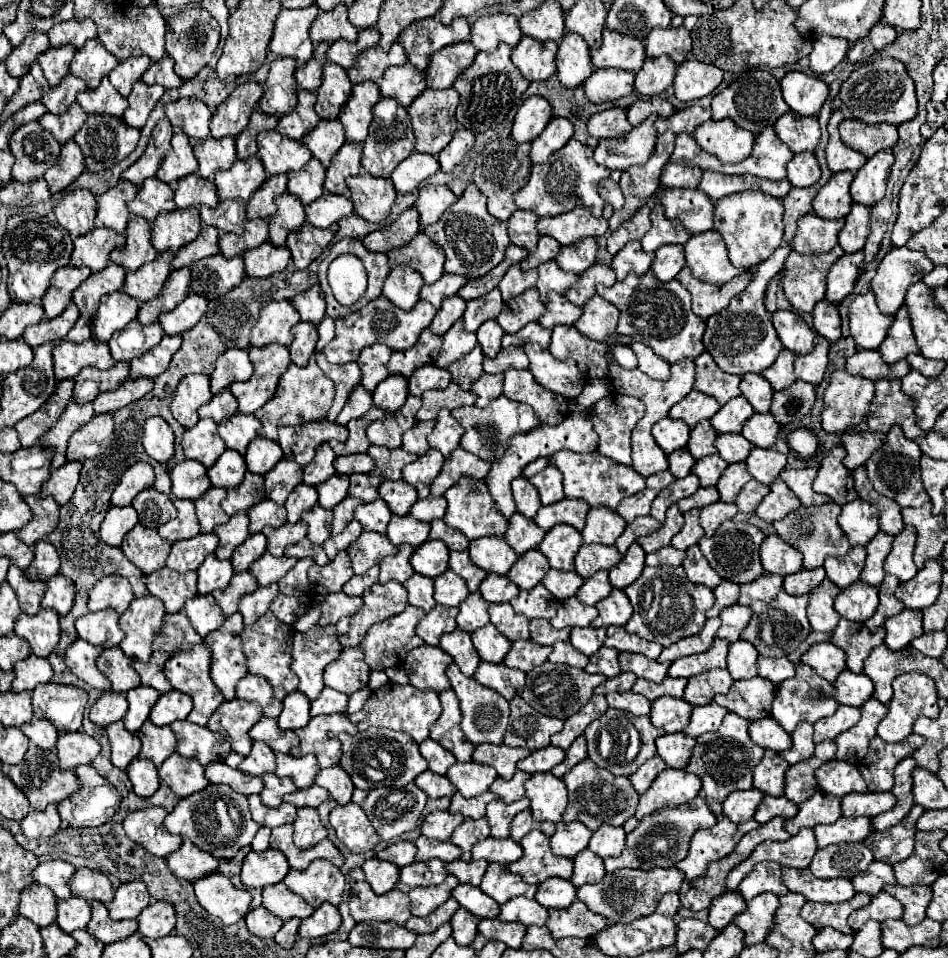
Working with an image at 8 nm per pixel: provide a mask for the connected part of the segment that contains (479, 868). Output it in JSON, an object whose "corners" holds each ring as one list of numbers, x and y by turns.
{"corners":[[452,861,446,865,448,873,456,875,460,883,470,883,470,885,480,885,484,873,486,873,486,867,488,863,486,861,470,861,470,863,464,863,464,861]]}

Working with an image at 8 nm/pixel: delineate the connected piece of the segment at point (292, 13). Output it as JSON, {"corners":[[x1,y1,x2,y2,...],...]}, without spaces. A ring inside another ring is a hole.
{"corners":[[316,5,304,9,282,9,274,23,274,33,268,49,278,57,292,57,298,65,304,65,312,55,312,41,308,37,308,29,314,17,320,13]]}

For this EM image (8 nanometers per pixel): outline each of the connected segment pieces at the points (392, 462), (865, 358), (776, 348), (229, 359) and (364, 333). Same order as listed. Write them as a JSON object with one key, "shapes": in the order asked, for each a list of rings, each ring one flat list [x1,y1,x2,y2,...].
{"shapes":[[[370,445,368,453,376,461,376,465,374,465,376,469,372,471,372,475,382,475,384,479,394,479,394,481,402,479,404,465,418,459,414,453,408,453,402,447,388,449,388,447,380,447,380,445]],[[858,349,852,357,848,357,846,371,850,375,858,375,858,377,864,377,864,379,870,379,870,381,878,381,880,377,902,379,910,371,910,365,908,365,906,359,888,365,888,363,884,363,880,351]],[[782,243,776,253,772,253,770,259,766,259,764,263,758,265,756,269,756,277,754,281,746,287,746,291,742,291,738,297,734,297,728,305,728,309,724,309,724,313,718,313,714,317,708,319,708,329,704,333,704,345,706,351,714,357,716,365,726,371,726,373,736,373,736,375,746,375,746,373,762,373,764,369,768,369,774,359,778,357,782,343,772,327,770,321,770,313,766,315,766,307,764,307,764,291,768,287,768,281,780,273,780,269,784,267,786,257,790,255,790,247,786,243]],[[228,349,216,359,216,369,210,375,212,393,230,387,234,381,248,381,252,375,252,363,246,349]],[[378,297,376,301,370,301,364,309,348,315,348,317,336,319,336,337,328,343,328,349,324,349,324,355,332,365,340,365,340,363,356,361,360,351,374,343,388,345,392,351,408,349,408,347,416,345,422,329,426,329,430,325,434,315,436,315,436,309,428,301,422,301,422,299,418,301,418,305,414,305,414,309,402,311,400,307,392,305,386,297]]]}

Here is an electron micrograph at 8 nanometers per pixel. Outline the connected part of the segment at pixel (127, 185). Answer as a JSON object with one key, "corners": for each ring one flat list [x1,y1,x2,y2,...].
{"corners":[[118,181,118,185,110,187,106,193,96,197,98,207,96,207,96,219,100,225,114,229,118,233,124,233,130,211,128,211,128,201,132,201,138,193,138,187,132,185,130,181]]}

